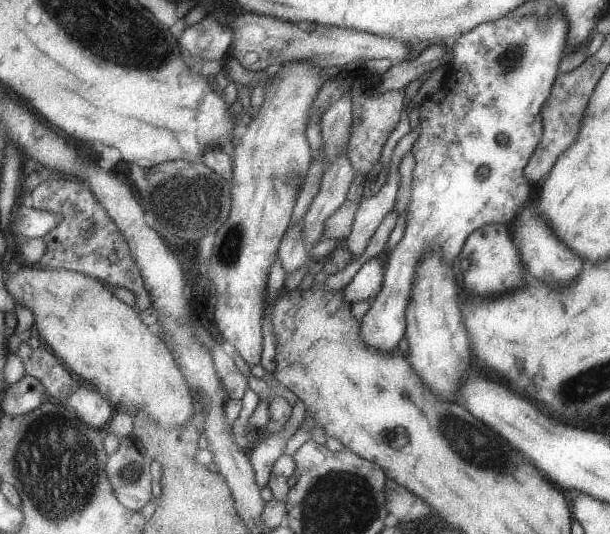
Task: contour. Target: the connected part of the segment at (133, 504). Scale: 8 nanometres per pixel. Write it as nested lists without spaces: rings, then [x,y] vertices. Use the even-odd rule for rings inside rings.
[[[132,436],[120,439],[120,446],[113,455],[110,455],[107,473],[113,489],[117,493],[118,501],[135,512],[144,512],[144,505],[154,502],[152,496],[152,458],[144,452],[144,446]]]

